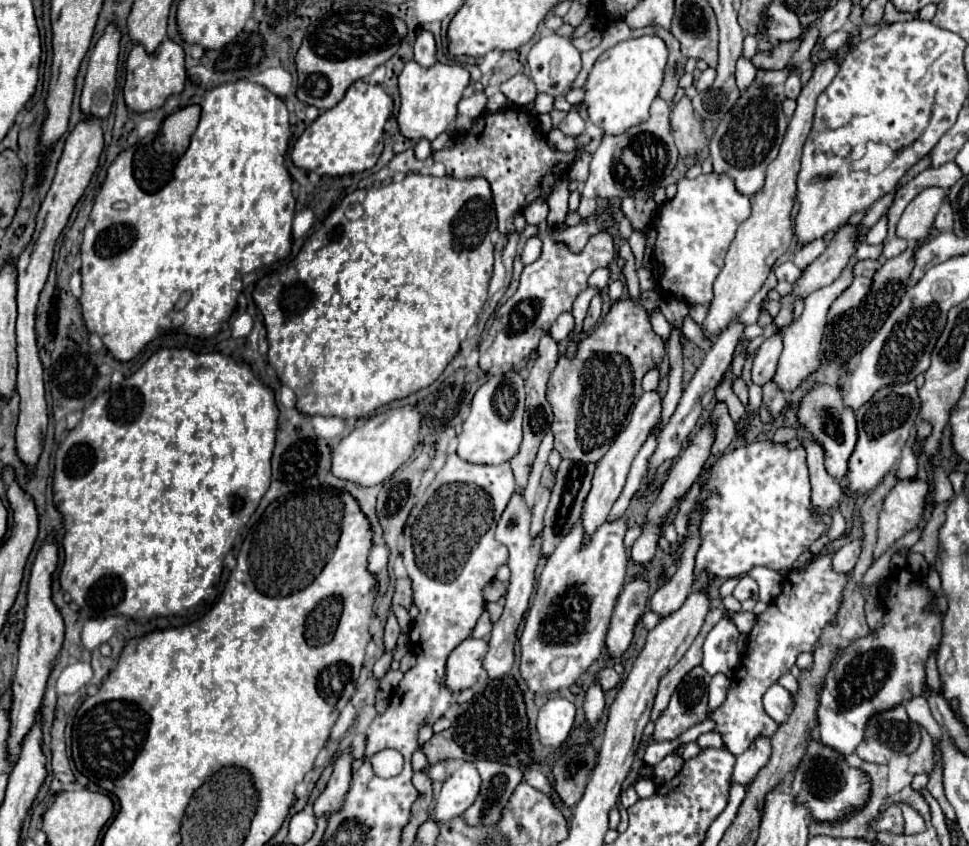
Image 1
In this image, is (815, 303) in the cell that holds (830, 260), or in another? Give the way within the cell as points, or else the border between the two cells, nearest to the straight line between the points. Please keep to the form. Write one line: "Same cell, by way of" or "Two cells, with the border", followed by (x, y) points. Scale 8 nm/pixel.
Two cells, with the border (805, 298), (813, 293), (813, 291), (827, 287), (827, 285), (833, 283), (841, 275), (843, 269), (853, 258), (858, 244)

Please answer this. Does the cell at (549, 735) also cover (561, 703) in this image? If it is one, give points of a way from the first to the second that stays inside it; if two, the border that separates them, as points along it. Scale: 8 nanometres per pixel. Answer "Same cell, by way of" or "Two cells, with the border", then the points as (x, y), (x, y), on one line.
Same cell, by way of (553, 719)

